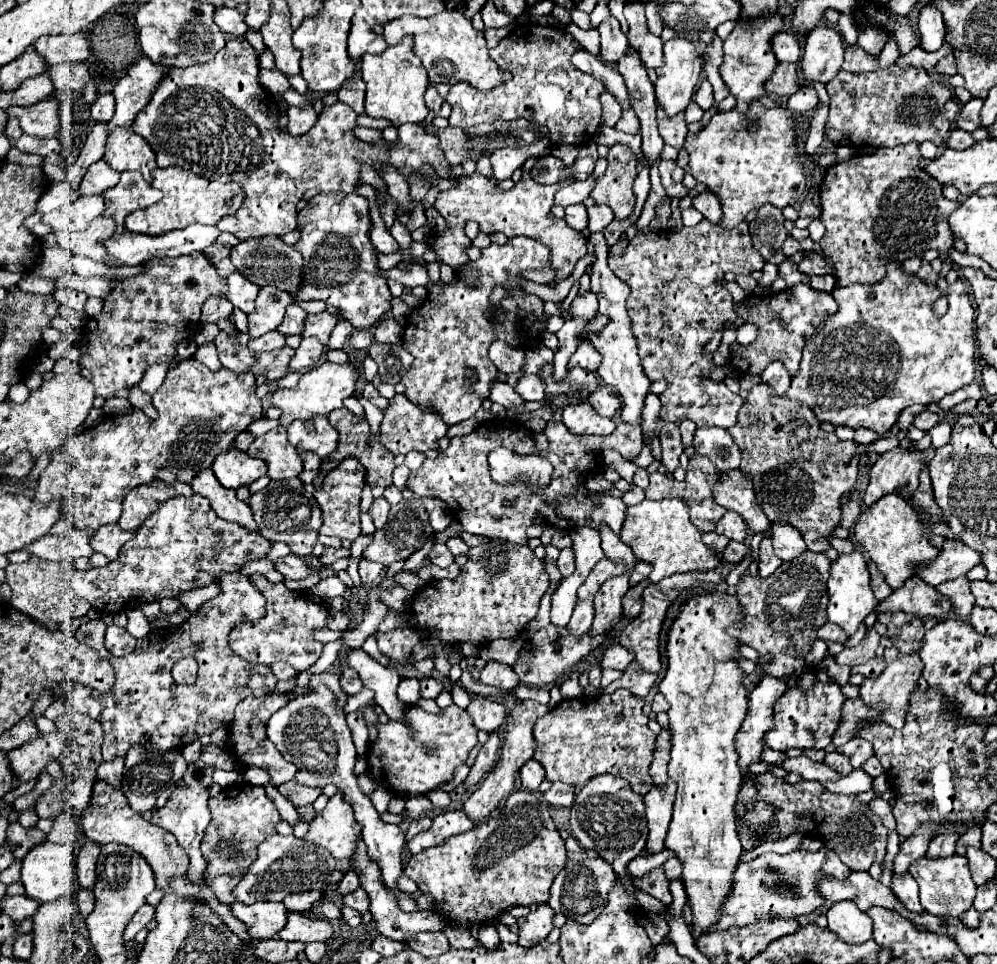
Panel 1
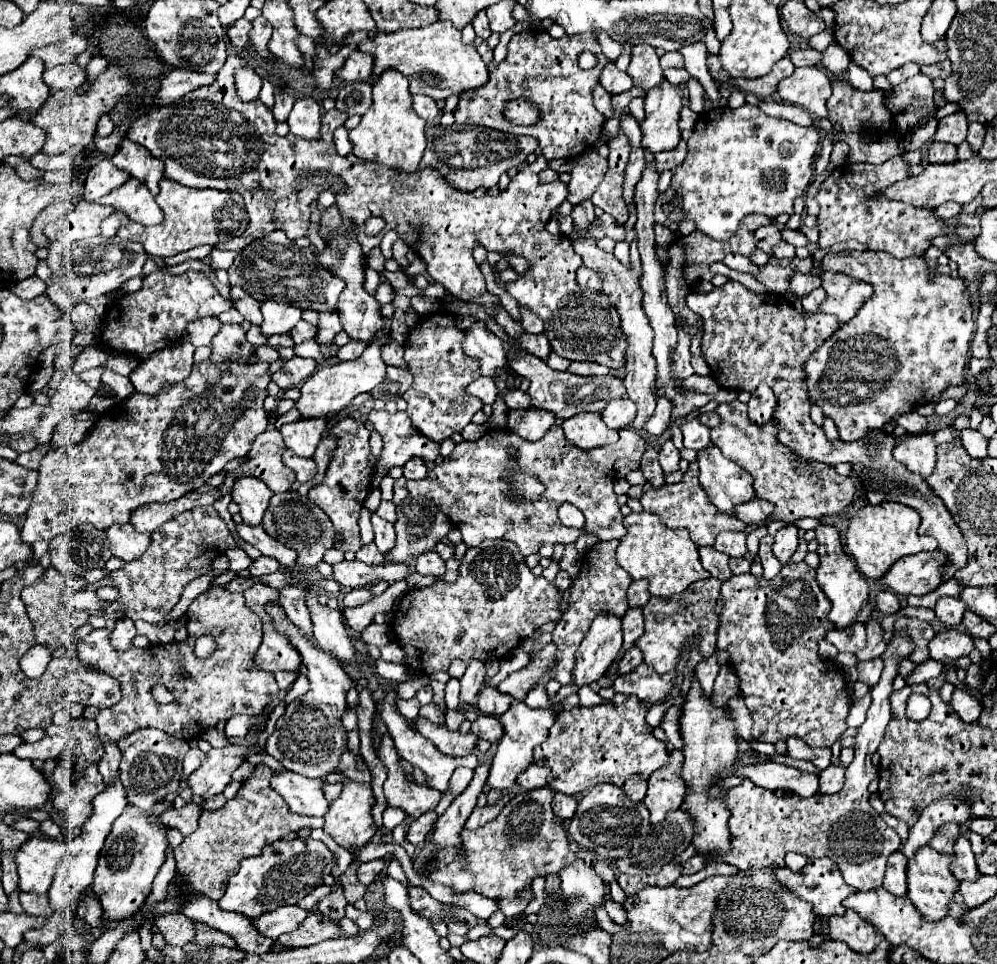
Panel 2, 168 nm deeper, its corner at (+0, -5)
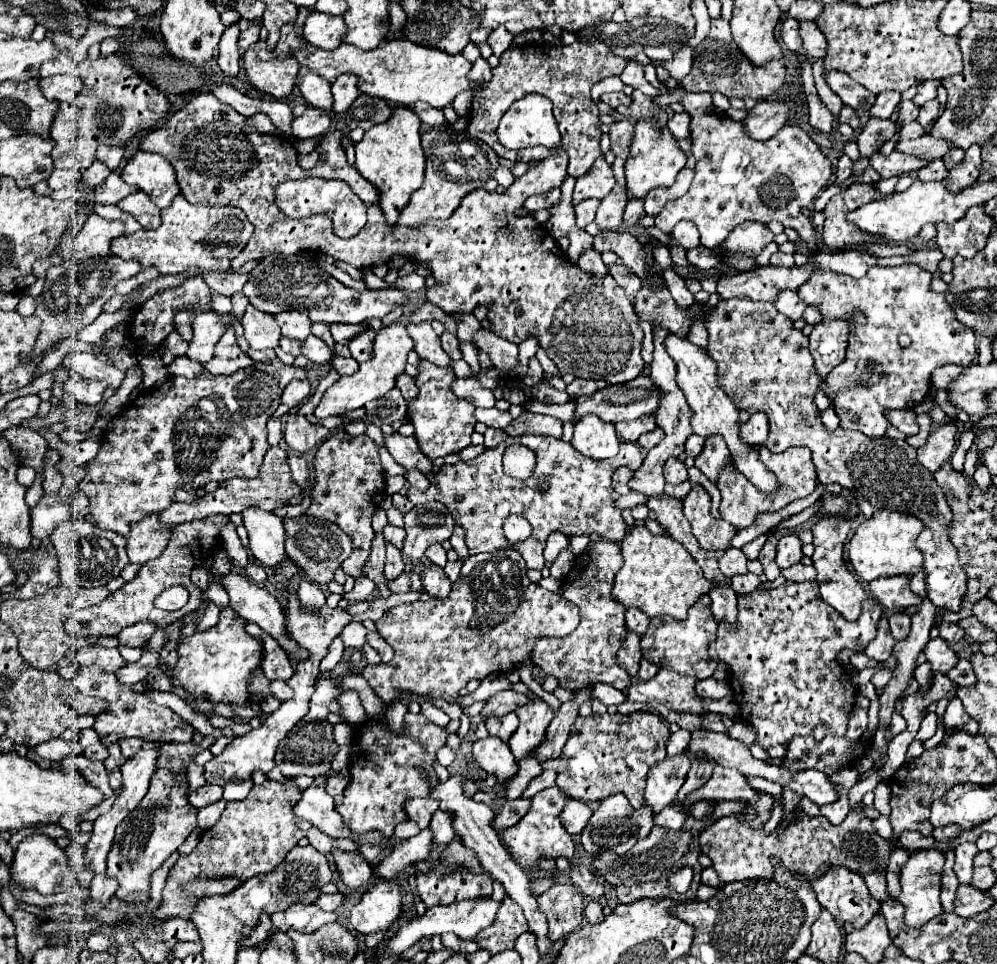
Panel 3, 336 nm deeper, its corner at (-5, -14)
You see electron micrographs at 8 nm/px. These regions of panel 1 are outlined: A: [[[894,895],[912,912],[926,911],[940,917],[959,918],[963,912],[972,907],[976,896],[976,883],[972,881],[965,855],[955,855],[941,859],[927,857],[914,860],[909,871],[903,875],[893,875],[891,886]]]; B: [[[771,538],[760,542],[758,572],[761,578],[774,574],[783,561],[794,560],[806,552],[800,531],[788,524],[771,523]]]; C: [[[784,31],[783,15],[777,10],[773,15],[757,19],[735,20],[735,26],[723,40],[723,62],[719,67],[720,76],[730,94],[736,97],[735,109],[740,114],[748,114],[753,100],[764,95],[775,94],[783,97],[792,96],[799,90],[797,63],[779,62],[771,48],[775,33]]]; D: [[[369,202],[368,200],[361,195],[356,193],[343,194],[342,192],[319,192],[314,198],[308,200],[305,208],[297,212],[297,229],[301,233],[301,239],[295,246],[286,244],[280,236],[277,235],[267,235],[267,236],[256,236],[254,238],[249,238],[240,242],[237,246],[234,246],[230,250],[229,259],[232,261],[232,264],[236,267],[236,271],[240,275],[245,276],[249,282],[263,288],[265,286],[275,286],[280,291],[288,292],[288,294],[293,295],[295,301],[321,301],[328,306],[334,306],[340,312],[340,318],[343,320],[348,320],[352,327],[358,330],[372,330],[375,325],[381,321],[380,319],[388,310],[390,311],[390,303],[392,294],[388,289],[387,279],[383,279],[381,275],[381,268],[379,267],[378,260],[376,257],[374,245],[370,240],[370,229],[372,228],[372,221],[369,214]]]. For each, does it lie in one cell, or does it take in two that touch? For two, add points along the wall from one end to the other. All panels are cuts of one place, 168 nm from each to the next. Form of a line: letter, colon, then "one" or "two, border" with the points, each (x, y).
A: two, border (909, 870), (909, 873), (917, 883), (918, 901), (923, 910)
B: two, border (771, 538), (773, 551), (783, 560)
C: two, border (779, 63), (763, 84), (767, 94)
D: two, border (294, 247), (302, 257), (302, 281), (301, 286), (292, 294)

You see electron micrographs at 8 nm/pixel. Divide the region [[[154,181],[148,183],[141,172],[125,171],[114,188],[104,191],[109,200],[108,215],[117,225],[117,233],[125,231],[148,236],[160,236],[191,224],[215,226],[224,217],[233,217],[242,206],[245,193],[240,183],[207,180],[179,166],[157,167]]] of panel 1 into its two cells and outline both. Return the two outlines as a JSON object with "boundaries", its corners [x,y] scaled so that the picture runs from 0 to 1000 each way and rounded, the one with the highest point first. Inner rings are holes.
{"boundaries":[[[[180,172],[157,173],[151,193],[162,199],[162,206],[148,216],[138,217],[124,227],[125,240],[148,245],[160,245],[192,232],[216,234],[225,225],[234,225],[243,214],[246,200],[241,190],[208,187]]],[[[125,177],[114,195],[104,198],[104,205],[109,207],[108,223],[117,233],[117,242],[125,241],[124,227],[130,221],[157,212],[162,206],[162,199],[151,193],[141,178]]]]}

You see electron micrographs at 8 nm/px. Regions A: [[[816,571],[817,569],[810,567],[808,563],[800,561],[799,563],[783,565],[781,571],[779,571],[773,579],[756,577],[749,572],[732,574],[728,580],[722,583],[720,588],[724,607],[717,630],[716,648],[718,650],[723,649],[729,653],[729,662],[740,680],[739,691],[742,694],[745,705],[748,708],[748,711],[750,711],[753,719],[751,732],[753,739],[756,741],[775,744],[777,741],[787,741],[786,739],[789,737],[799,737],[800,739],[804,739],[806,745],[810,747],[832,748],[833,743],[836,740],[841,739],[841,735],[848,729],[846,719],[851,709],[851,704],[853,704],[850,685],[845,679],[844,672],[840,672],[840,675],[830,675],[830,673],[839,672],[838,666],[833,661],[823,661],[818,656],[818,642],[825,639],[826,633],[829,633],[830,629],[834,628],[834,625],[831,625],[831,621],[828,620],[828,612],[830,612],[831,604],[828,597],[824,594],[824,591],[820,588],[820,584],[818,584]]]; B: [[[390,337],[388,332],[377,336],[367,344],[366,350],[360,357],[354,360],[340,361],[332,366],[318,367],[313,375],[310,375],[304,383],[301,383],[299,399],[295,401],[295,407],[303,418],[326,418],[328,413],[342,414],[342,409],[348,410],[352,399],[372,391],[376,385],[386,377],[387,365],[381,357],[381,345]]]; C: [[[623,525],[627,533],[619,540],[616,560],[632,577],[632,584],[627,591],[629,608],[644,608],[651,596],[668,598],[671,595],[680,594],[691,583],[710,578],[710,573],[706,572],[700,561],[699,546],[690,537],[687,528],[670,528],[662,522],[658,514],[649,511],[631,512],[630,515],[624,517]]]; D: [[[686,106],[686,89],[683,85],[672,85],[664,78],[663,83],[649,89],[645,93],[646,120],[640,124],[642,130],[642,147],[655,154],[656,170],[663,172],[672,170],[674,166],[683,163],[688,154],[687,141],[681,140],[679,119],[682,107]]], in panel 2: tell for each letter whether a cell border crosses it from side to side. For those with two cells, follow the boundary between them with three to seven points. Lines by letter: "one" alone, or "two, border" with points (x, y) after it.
A: one
B: one
C: two, border (632, 580), (643, 577), (648, 582), (647, 590), (651, 595)
D: two, border (680, 139), (673, 148), (662, 149), (655, 154)

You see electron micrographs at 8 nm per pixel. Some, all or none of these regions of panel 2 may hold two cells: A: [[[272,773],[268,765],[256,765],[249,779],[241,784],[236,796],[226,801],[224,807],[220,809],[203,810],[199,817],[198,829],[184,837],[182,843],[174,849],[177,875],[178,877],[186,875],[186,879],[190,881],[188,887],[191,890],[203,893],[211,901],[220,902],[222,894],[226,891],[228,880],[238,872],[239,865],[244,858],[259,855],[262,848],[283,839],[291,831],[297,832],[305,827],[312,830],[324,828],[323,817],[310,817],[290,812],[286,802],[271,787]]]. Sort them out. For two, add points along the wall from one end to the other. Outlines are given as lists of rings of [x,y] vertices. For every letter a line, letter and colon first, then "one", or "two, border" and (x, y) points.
A: one

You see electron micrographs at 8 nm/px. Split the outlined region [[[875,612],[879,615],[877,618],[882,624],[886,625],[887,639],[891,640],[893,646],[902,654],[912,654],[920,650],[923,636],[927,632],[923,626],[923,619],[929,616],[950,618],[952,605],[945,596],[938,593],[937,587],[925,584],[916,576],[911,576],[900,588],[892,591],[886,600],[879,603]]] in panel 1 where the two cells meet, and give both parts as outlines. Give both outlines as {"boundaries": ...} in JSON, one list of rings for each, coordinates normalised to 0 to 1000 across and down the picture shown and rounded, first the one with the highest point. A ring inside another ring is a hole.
{"boundaries":[[[[914,598],[878,632],[881,638],[901,634],[918,637],[924,642],[932,639],[953,641],[955,628],[948,618],[941,615],[940,609],[928,606],[919,598]]],[[[910,635],[883,636],[880,640],[891,652],[890,663],[905,678],[920,677],[925,671],[927,652],[926,642]]]]}

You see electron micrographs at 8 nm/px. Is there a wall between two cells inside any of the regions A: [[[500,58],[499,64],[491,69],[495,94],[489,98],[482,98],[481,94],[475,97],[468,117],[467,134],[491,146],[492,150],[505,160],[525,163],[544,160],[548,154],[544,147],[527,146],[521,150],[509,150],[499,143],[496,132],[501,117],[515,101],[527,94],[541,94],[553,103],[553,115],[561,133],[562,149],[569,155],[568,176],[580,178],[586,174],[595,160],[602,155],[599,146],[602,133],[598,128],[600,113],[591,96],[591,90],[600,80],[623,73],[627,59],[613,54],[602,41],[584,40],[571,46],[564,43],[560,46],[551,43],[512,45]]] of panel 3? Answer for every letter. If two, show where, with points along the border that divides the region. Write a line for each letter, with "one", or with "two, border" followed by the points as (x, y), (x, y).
A: one

